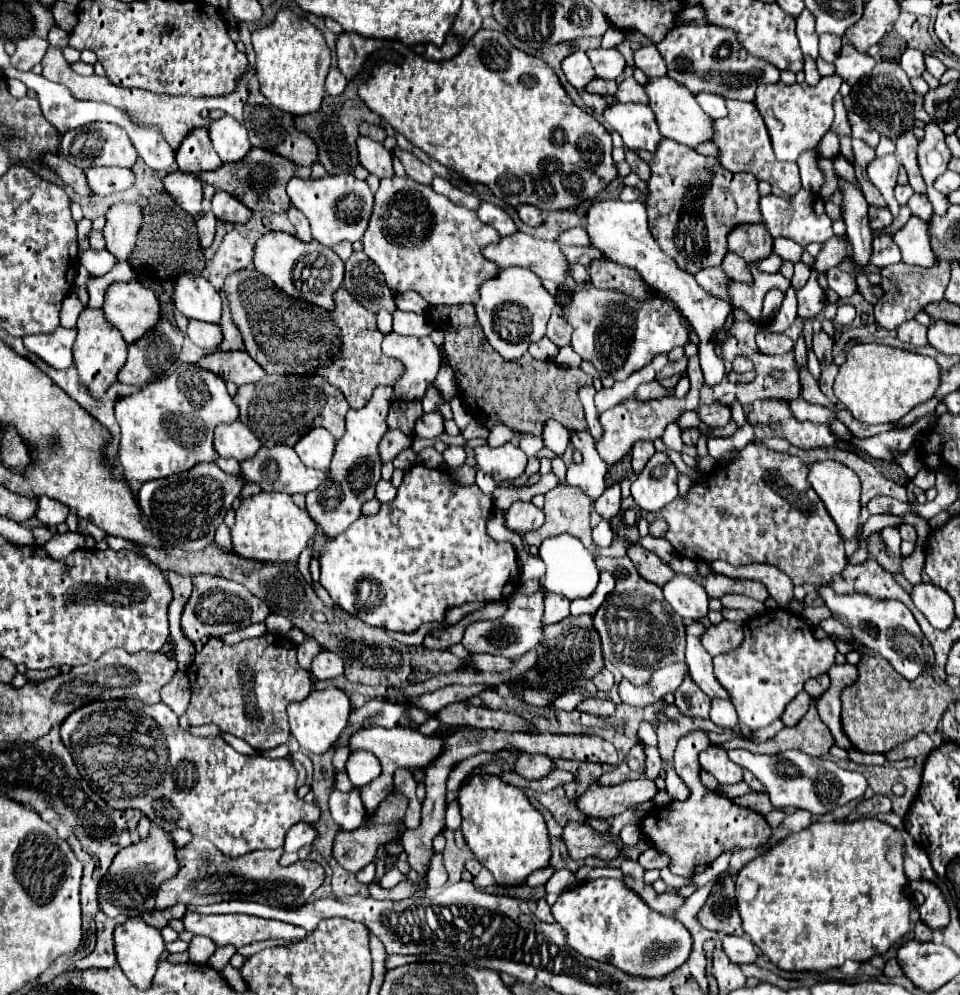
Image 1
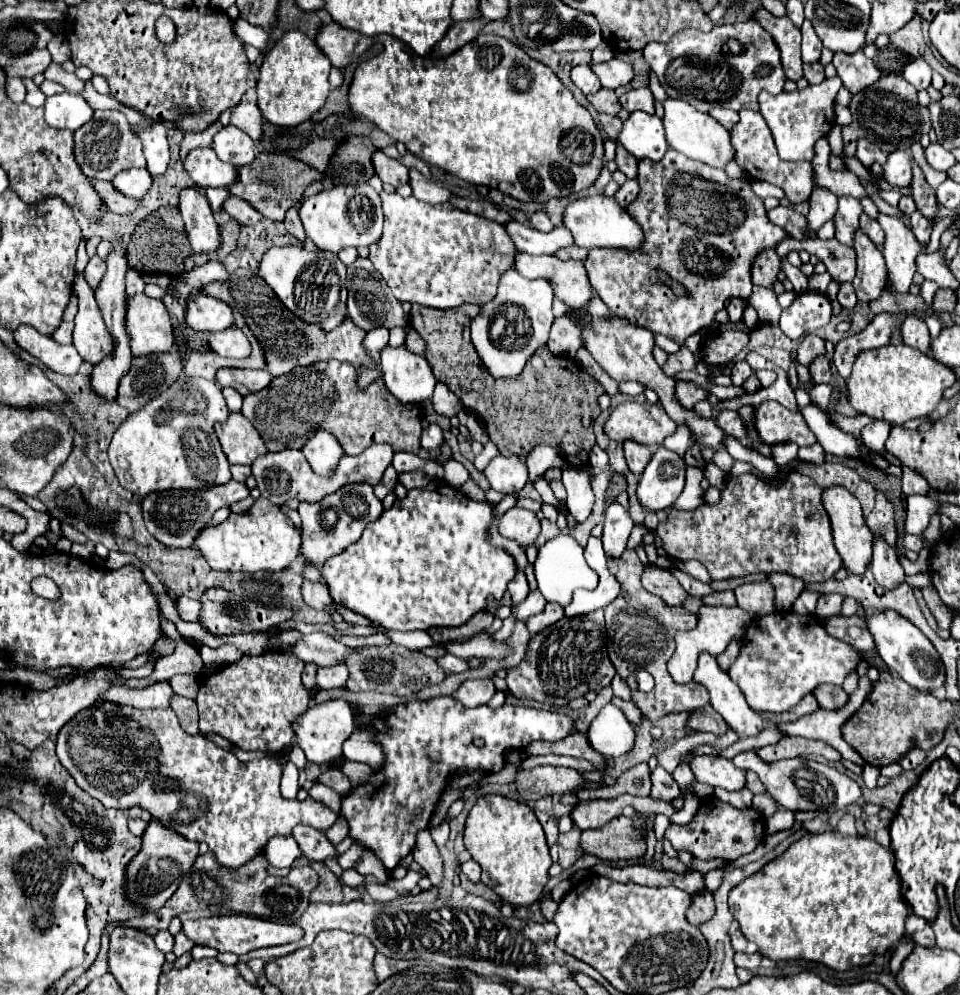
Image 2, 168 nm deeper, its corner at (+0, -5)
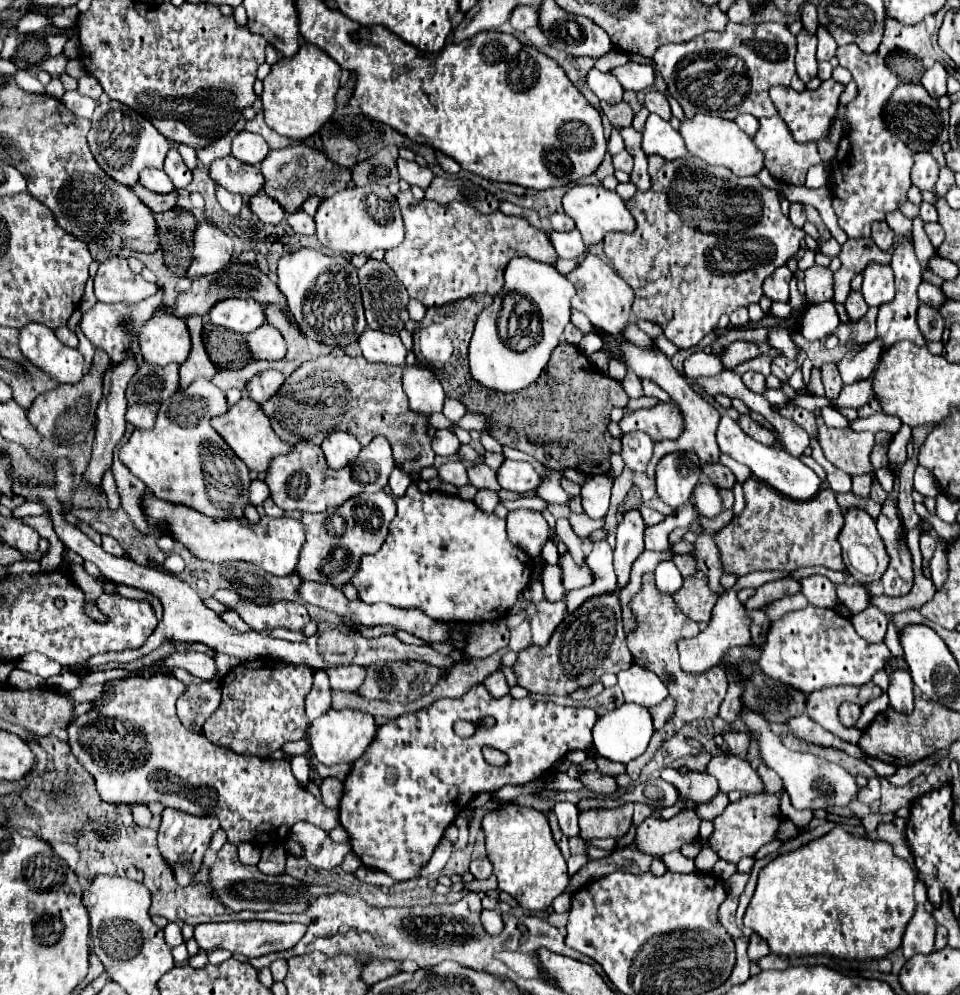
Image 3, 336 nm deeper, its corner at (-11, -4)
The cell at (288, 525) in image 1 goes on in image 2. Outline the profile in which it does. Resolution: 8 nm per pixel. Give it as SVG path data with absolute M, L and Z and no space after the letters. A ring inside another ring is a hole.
M258 497L254 505L238 515L230 515L218 527L208 525L196 537L196 549L206 557L212 569L220 571L282 571L300 555L300 531L280 505L272 505L266 497Z

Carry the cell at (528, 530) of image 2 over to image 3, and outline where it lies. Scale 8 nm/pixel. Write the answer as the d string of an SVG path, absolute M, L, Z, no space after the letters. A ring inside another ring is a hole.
M513 510L507 514L507 536L517 548L523 548L535 558L549 540L549 526L539 512Z

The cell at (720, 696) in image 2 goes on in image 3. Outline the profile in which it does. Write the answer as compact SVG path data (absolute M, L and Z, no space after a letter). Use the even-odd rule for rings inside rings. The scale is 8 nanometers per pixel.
M743 708L741 718L751 730L755 730L759 734L761 758L769 768L773 768L781 776L781 780L785 784L785 790L791 796L791 802L793 802L795 808L817 810L817 808L829 808L829 806L847 806L857 796L859 786L857 786L853 774L849 774L845 768L841 768L833 762L827 762L825 758L819 758L811 752L791 752L771 732L769 722L763 720L763 716L757 716L755 712L749 712L747 708Z

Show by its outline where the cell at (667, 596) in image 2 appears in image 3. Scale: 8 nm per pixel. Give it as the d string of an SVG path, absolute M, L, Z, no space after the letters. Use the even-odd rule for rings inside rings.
M697 572L695 576L685 578L683 588L675 592L675 602L679 602L679 608L683 614L687 614L695 622L711 622L711 612L717 602L717 594L709 588L707 576L703 572Z

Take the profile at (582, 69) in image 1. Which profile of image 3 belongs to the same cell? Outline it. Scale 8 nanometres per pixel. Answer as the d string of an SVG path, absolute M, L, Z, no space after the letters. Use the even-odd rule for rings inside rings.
M591 68L587 74L587 84L601 102L619 104L623 100L625 90L613 74L605 74L605 72L599 72L597 68Z

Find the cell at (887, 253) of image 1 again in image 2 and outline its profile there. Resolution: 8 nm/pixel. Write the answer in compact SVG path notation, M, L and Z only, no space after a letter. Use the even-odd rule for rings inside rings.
M894 151L888 155L888 161L884 163L882 179L890 185L908 187L912 181L911 168L912 155L906 151Z

